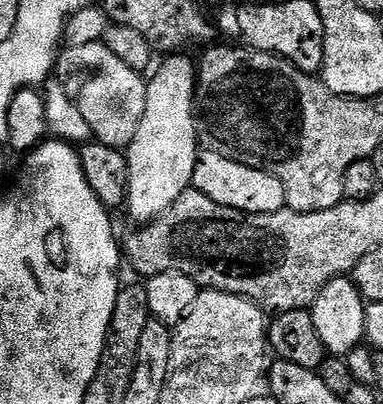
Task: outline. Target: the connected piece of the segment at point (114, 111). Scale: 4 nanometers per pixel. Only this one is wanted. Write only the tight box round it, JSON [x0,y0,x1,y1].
[58,41,148,147]

